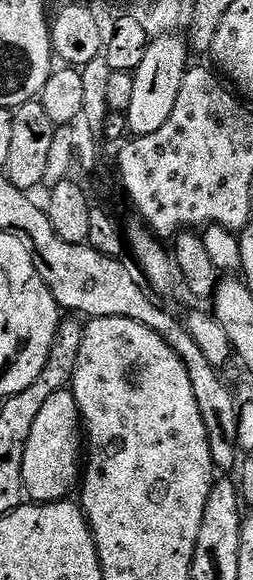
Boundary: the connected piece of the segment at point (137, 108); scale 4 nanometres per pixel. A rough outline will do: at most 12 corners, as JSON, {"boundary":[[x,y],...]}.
{"boundary":[[154,36],[133,74],[128,132],[146,137],[175,111],[191,46]]}

